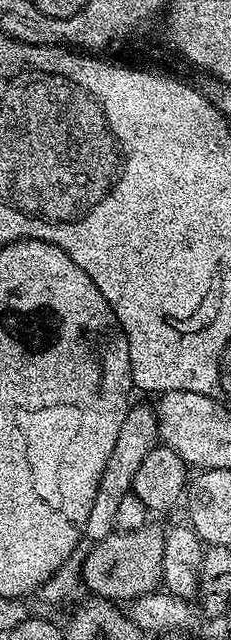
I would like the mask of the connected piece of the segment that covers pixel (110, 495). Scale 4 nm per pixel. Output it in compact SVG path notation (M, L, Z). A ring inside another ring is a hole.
M130 405L123 425L119 427L119 437L115 440L115 448L107 460L107 468L103 468L103 476L99 480L99 488L95 492L95 504L91 504L91 512L87 515L85 537L93 543L103 540L108 534L117 530L115 524L115 511L123 496L127 496L133 488L135 472L139 472L139 464L143 464L143 456L151 452L158 445L157 416L152 405Z

